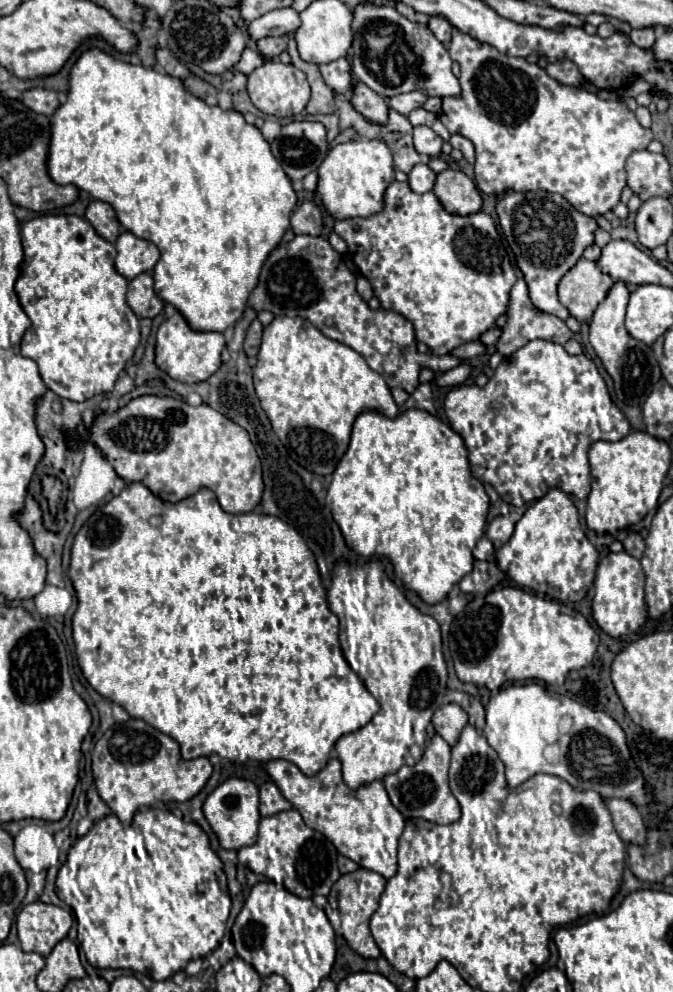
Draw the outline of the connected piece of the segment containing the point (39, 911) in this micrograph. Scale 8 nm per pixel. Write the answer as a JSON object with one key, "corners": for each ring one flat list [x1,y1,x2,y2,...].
{"corners":[[32,902,24,906,16,918,18,940,24,952,48,956,52,948,66,938,72,926,70,911,54,904]]}

